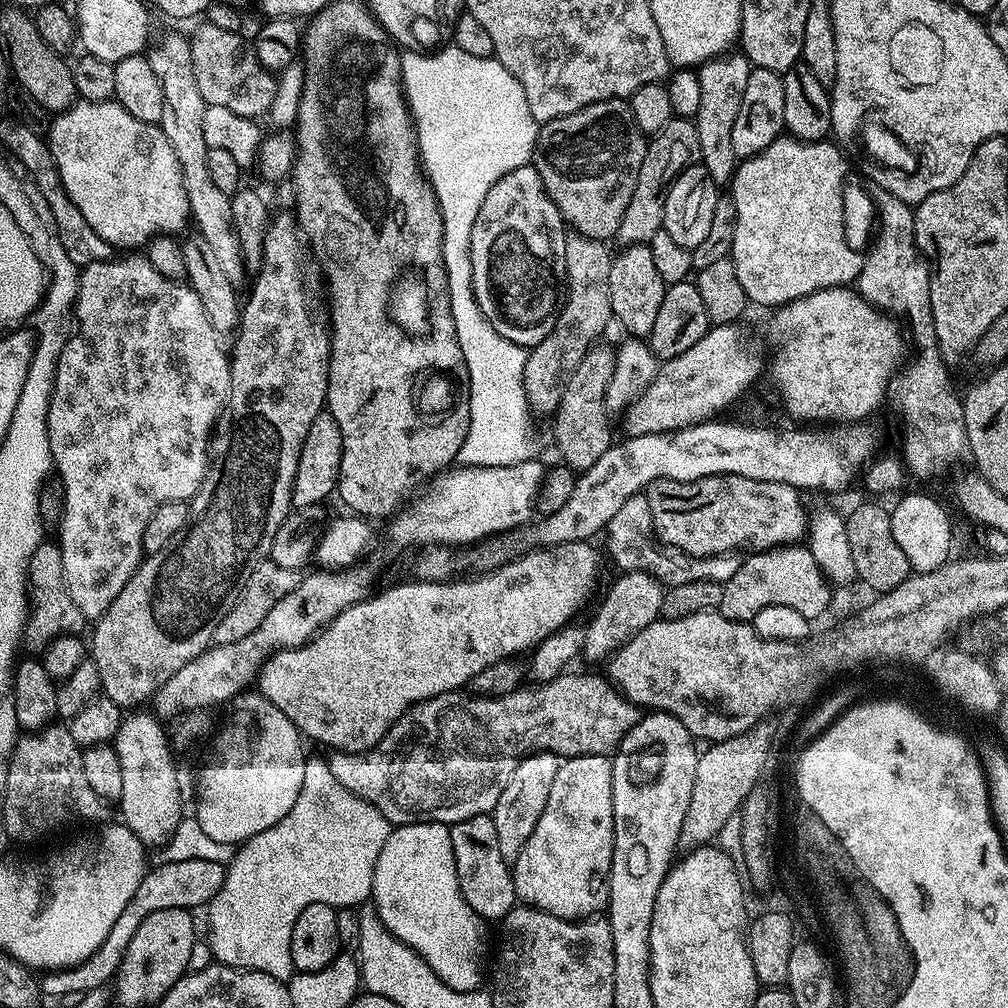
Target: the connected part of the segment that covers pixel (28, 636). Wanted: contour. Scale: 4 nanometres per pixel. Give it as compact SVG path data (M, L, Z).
M42 542L28 563L28 617L24 623L23 647L32 651L29 653L40 654L54 638L80 636L84 627L86 628L86 621L82 610L74 606L70 590L66 590L59 543Z

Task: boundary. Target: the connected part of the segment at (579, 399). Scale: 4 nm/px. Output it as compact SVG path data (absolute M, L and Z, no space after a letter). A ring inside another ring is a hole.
M604 342L597 343L588 349L588 352L578 362L578 370L564 382L562 402L559 415L564 415L564 420L556 424L556 444L564 455L563 463L573 470L583 470L594 466L598 458L602 458L604 449L609 447L608 424L604 421L606 409L604 399L608 389L608 380L614 378L616 366L616 348L607 348Z

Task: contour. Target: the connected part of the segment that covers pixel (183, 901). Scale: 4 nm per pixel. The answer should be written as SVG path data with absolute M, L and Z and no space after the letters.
M173 860L162 864L162 868L147 871L138 886L134 890L134 898L126 902L126 910L118 914L118 922L110 926L110 934L80 964L74 964L71 968L62 968L59 970L48 970L39 977L38 992L41 997L44 996L72 996L79 998L85 992L95 988L105 987L120 971L120 964L124 961L126 950L130 946L130 938L134 938L134 933L138 931L138 926L154 914L154 910L174 910L175 908L187 908L189 910L203 909L211 904L212 899L222 890L224 886L224 873L226 871L224 864L210 862L209 860Z

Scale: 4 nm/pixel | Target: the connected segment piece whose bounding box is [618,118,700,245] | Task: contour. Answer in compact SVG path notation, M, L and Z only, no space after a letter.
M688 118L672 119L662 131L648 140L648 149L642 158L642 170L638 170L638 186L634 186L634 194L630 194L630 206L626 206L626 214L622 214L618 236L624 239L625 245L647 244L654 234L663 229L668 188L699 151L698 130Z

